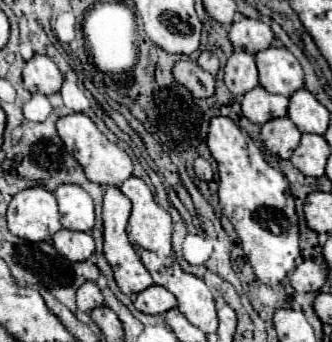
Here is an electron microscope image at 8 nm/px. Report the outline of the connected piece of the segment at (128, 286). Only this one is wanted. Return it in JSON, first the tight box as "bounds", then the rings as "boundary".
{"bounds":[102,186,152,294],"boundary":[[[110,186],[104,194],[104,208],[102,208],[102,220],[104,220],[104,256],[110,262],[112,270],[114,270],[114,278],[118,288],[124,294],[138,294],[142,290],[146,290],[148,286],[152,286],[152,276],[148,274],[148,270],[144,268],[140,256],[136,254],[136,250],[132,248],[130,240],[128,240],[128,218],[132,212],[132,202],[122,194],[120,188]]]}

